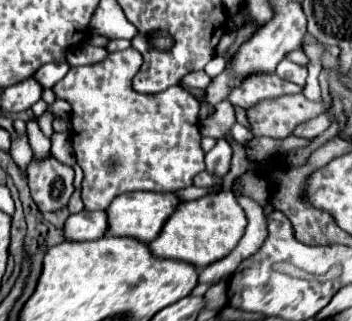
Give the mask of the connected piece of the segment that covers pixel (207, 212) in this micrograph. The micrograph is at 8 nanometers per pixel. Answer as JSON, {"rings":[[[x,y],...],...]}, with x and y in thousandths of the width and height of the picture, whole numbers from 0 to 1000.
{"rings":[[[659,433],[653,452],[662,464],[656,523],[634,555],[634,595],[614,607],[591,607],[557,626],[523,626],[500,664],[472,688],[466,713],[455,720],[455,738],[426,757],[426,776],[443,801],[466,807],[511,807],[557,826],[563,838],[580,838],[602,826],[608,813],[625,813],[642,801],[688,745],[693,713],[705,701],[693,651],[676,639],[670,614],[659,607],[656,579],[662,561],[702,533],[707,495],[696,458]]]}

